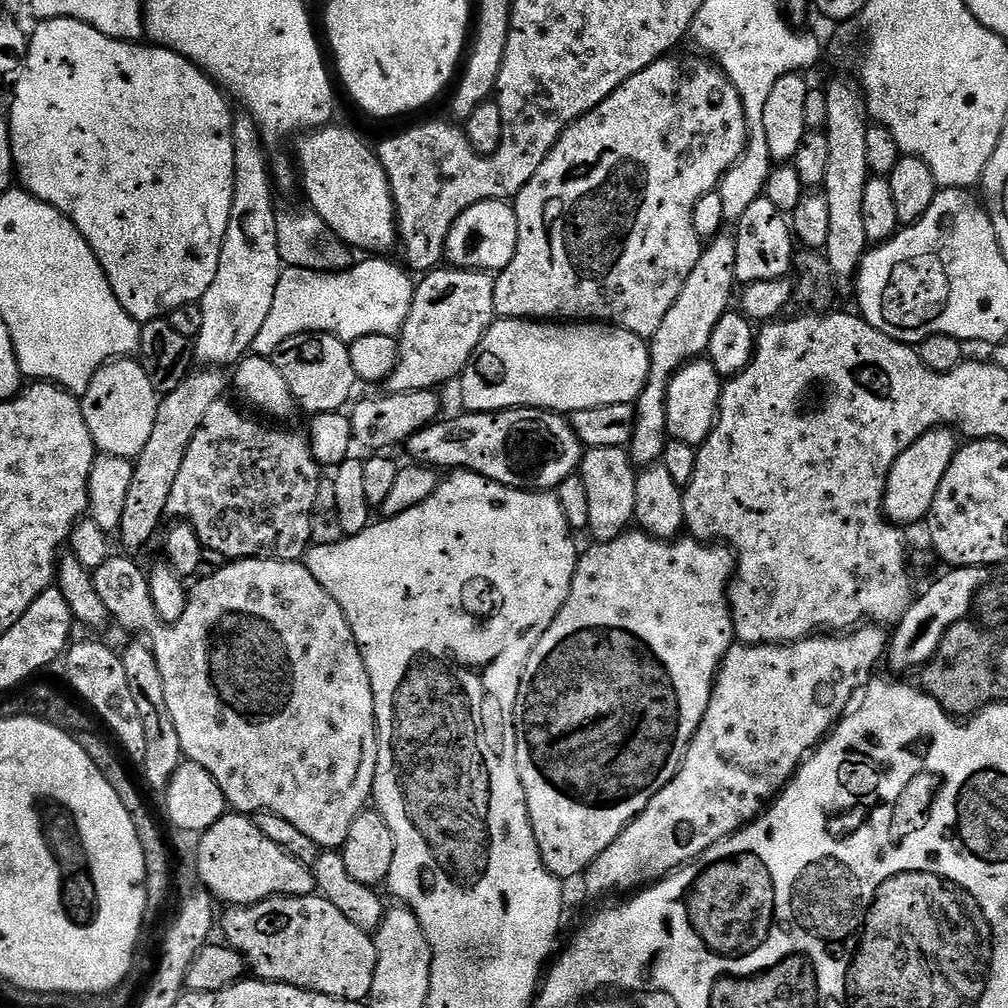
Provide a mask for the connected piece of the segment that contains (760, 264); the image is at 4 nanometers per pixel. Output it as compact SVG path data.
M766 198L750 202L746 206L746 214L735 225L734 235L736 237L736 279L741 285L762 282L763 280L777 280L779 276L788 276L794 268L794 237L790 227L790 220L785 213L774 206Z

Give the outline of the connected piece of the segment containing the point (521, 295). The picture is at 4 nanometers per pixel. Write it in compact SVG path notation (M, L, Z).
M669 54L663 60L655 60L646 70L626 78L610 98L606 98L594 110L578 118L558 138L558 142L546 154L546 162L534 170L534 178L522 186L514 198L518 218L518 246L510 266L495 277L494 306L500 318L531 318L537 322L603 322L618 328L625 328L634 334L651 338L662 326L662 318L670 311L670 306L682 294L690 270L698 266L702 248L694 234L694 202L702 194L717 191L720 179L743 156L748 146L748 123L744 113L744 103L728 77L716 67L715 63L696 56L676 56Z

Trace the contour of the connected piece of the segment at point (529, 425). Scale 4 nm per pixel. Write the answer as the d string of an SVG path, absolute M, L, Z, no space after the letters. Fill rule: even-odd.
M508 408L504 412L474 412L456 416L453 420L441 418L433 423L427 424L418 434L414 434L407 442L406 451L412 455L411 459L417 464L431 466L437 470L463 470L473 472L479 476L485 476L494 484L501 484L507 488L520 488L524 492L552 492L566 478L577 475L582 455L582 445L579 438L574 434L571 423L561 413L546 412L543 408Z

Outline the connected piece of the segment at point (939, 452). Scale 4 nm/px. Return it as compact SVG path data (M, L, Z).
M941 426L919 436L904 453L894 462L888 471L888 481L884 490L884 514L897 526L916 524L927 517L934 502L934 494L938 494L938 486L942 486L942 478L956 457L958 436L951 427Z

